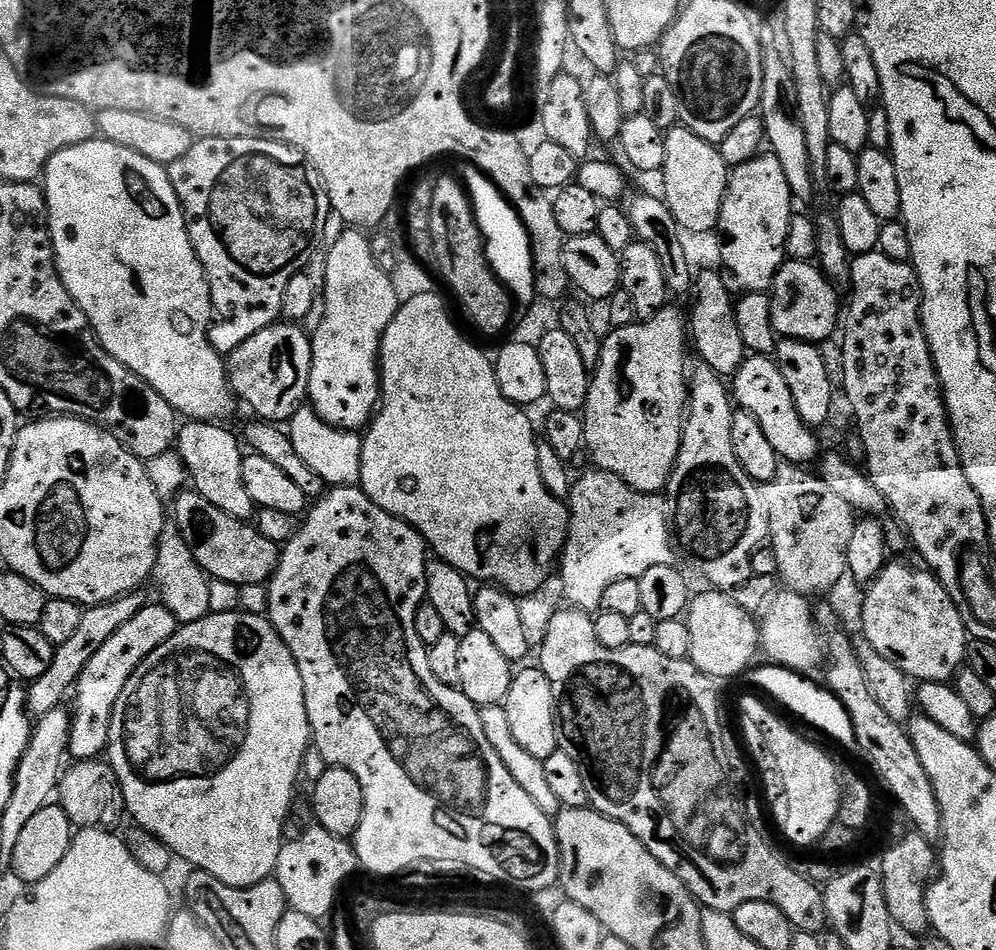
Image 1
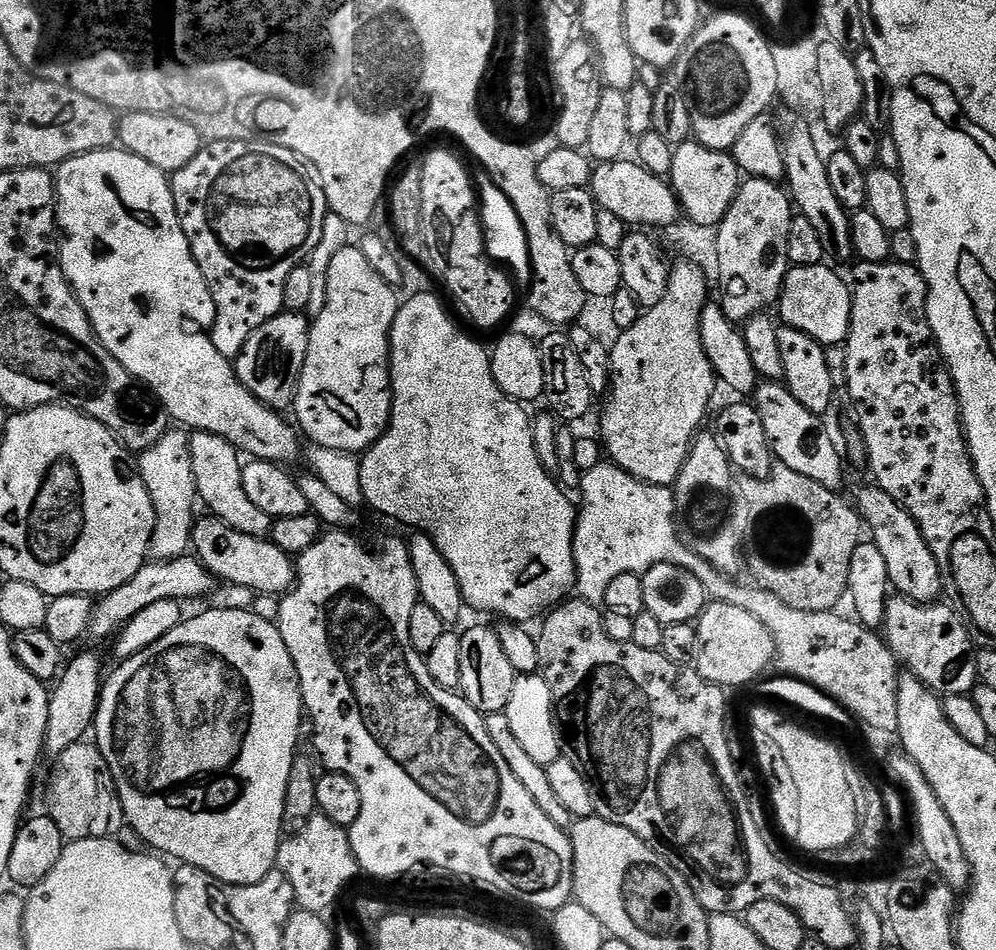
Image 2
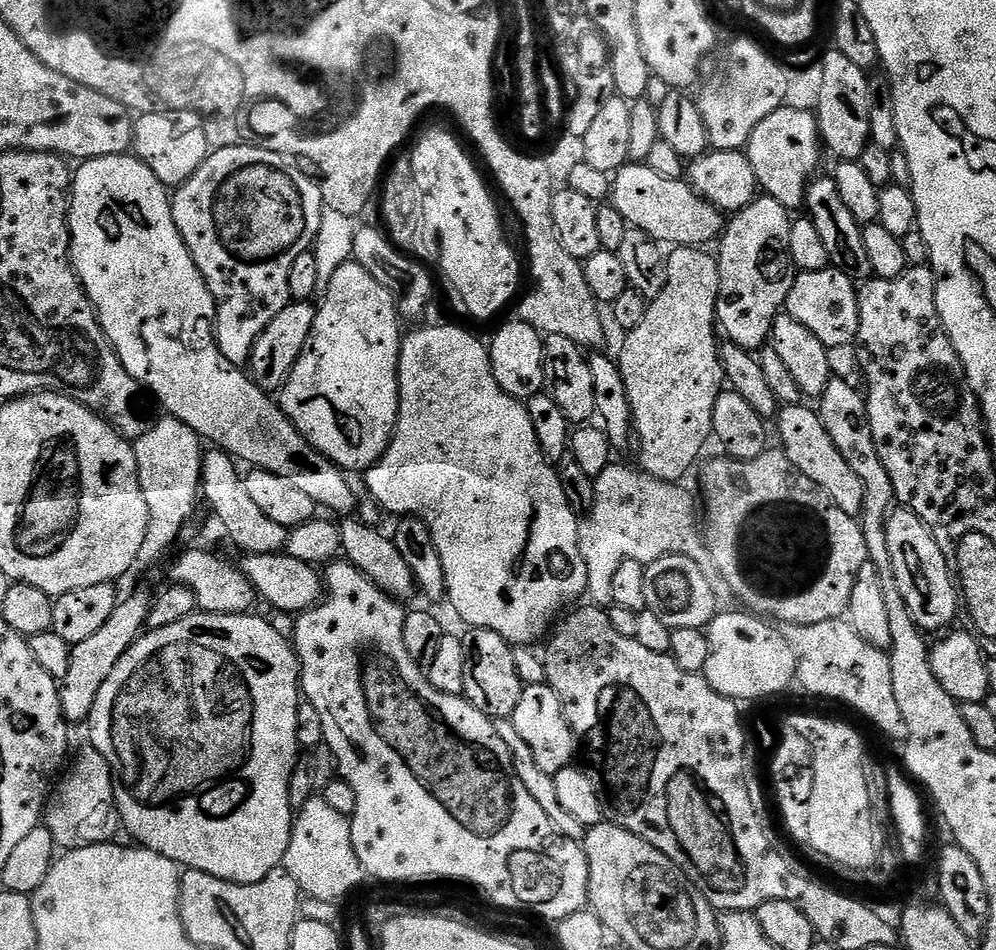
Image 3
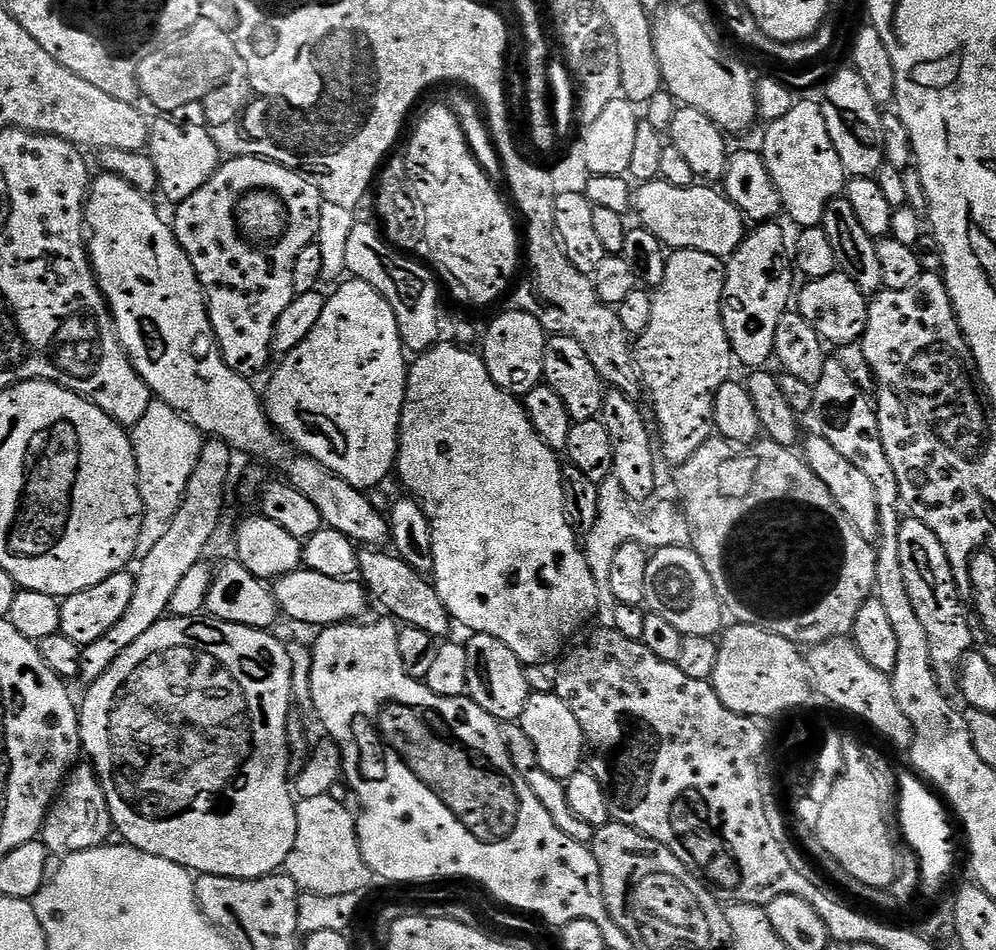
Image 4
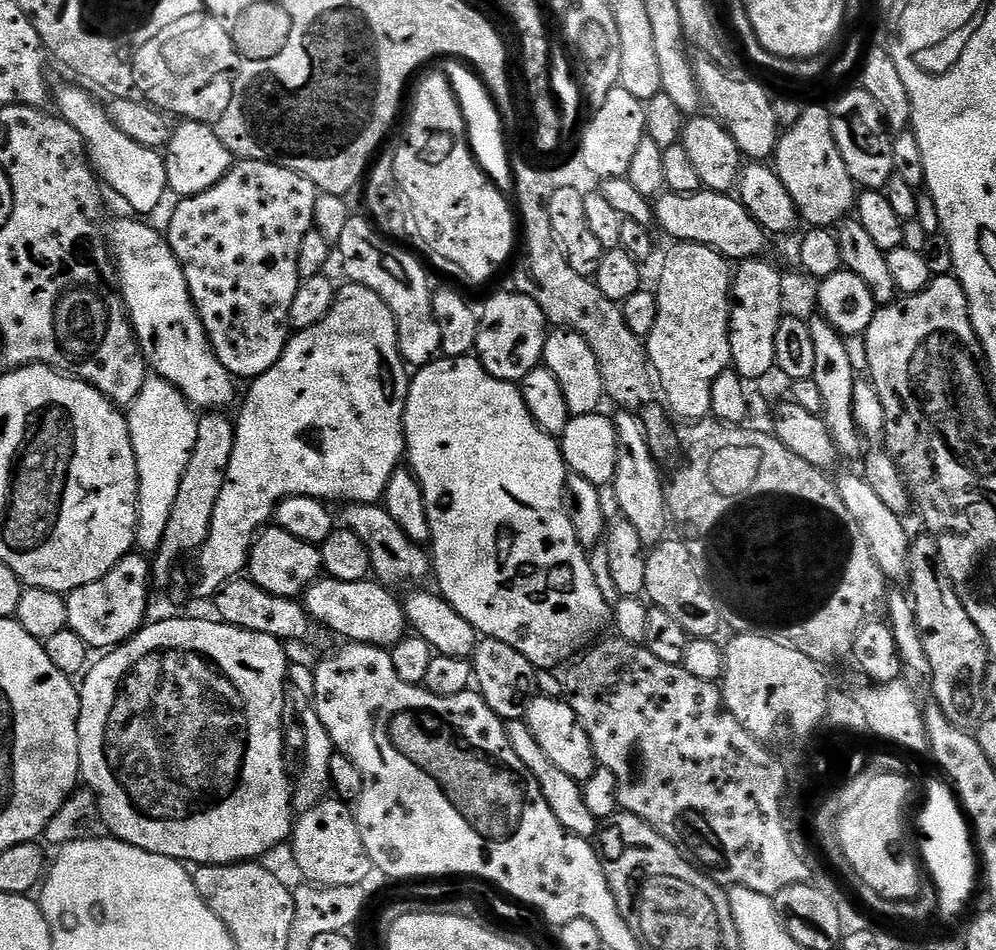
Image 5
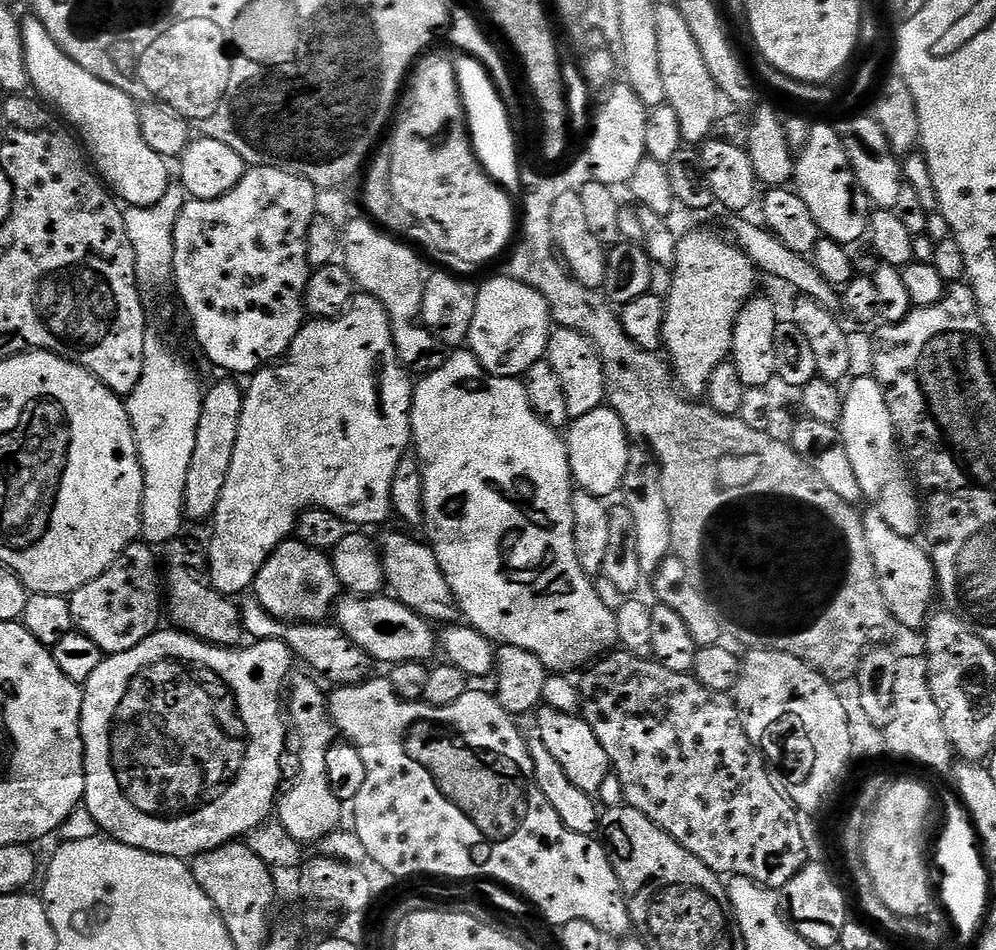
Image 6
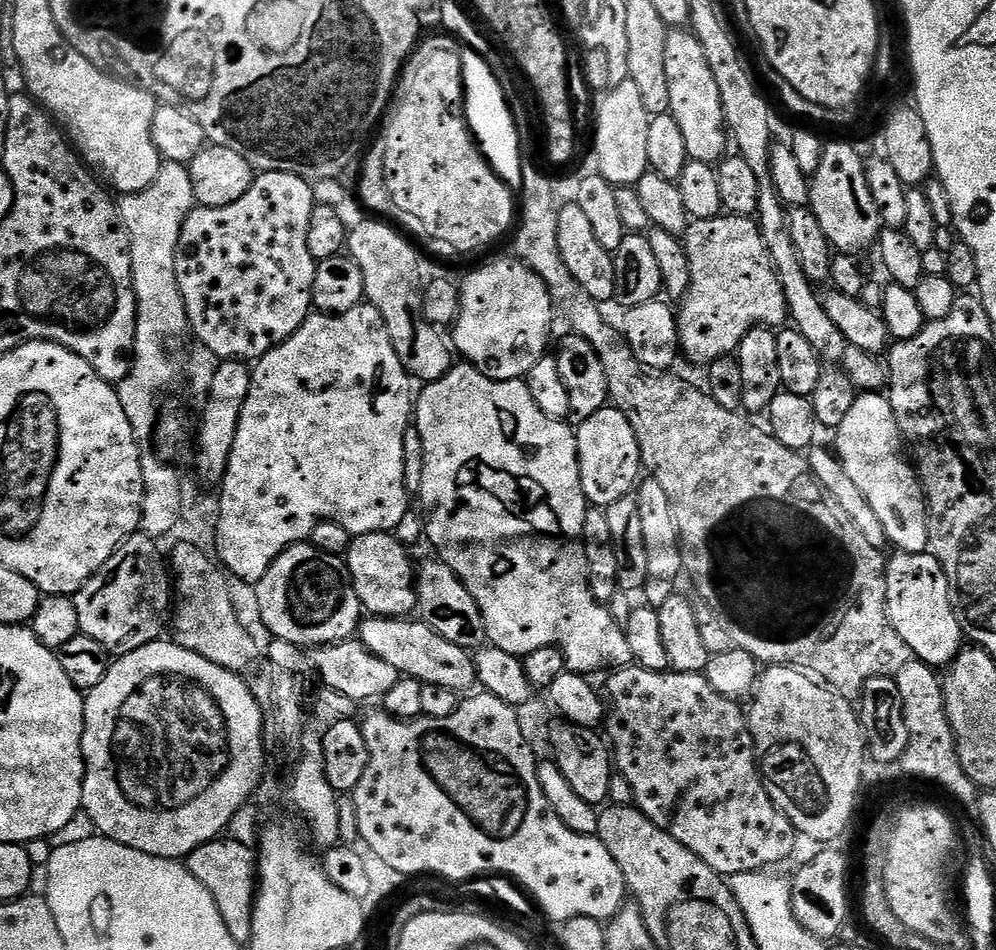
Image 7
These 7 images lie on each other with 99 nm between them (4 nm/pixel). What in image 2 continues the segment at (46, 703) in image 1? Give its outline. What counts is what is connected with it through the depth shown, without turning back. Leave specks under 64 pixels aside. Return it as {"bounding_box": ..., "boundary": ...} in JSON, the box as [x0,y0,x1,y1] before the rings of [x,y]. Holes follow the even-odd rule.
{"bounding_box":[88,554,218,641],"boundary":[[[185,554],[173,560],[152,560],[145,562],[142,570],[130,578],[130,582],[122,582],[118,590],[105,592],[103,596],[95,601],[92,607],[92,617],[88,627],[88,636],[96,640],[111,641],[146,606],[163,600],[200,600],[203,596],[211,594],[218,587],[218,581],[209,568],[202,561],[196,559],[195,555]]]}

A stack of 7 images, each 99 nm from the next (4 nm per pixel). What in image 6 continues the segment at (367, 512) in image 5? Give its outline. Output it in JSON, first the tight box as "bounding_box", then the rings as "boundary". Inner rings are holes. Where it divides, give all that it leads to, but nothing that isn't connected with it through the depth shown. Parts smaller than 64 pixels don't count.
{"bounding_box":[378,532,461,626],"boundary":[[[388,532],[384,541],[379,541],[378,547],[380,559],[384,562],[384,578],[387,587],[392,587],[390,592],[395,599],[405,604],[411,612],[440,626],[455,625],[461,619],[460,604],[454,590],[450,590],[450,582],[446,582],[446,574],[442,566],[438,566],[438,558],[427,543],[419,544],[400,532]]]}

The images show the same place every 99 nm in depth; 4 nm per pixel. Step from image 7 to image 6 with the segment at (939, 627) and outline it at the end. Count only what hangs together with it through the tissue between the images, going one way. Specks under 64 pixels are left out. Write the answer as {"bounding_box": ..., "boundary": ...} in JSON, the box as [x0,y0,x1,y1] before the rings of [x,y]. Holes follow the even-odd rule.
{"bounding_box":[862,510,938,629],"boundary":[[[868,510],[868,513],[865,511],[862,519],[866,546],[870,549],[876,567],[878,586],[882,590],[882,598],[886,598],[886,606],[893,620],[901,629],[923,629],[933,611],[932,599],[938,596],[936,567],[928,556],[927,547],[913,537],[898,534],[898,530],[890,530],[890,522],[886,522],[886,518],[874,510]]]}

